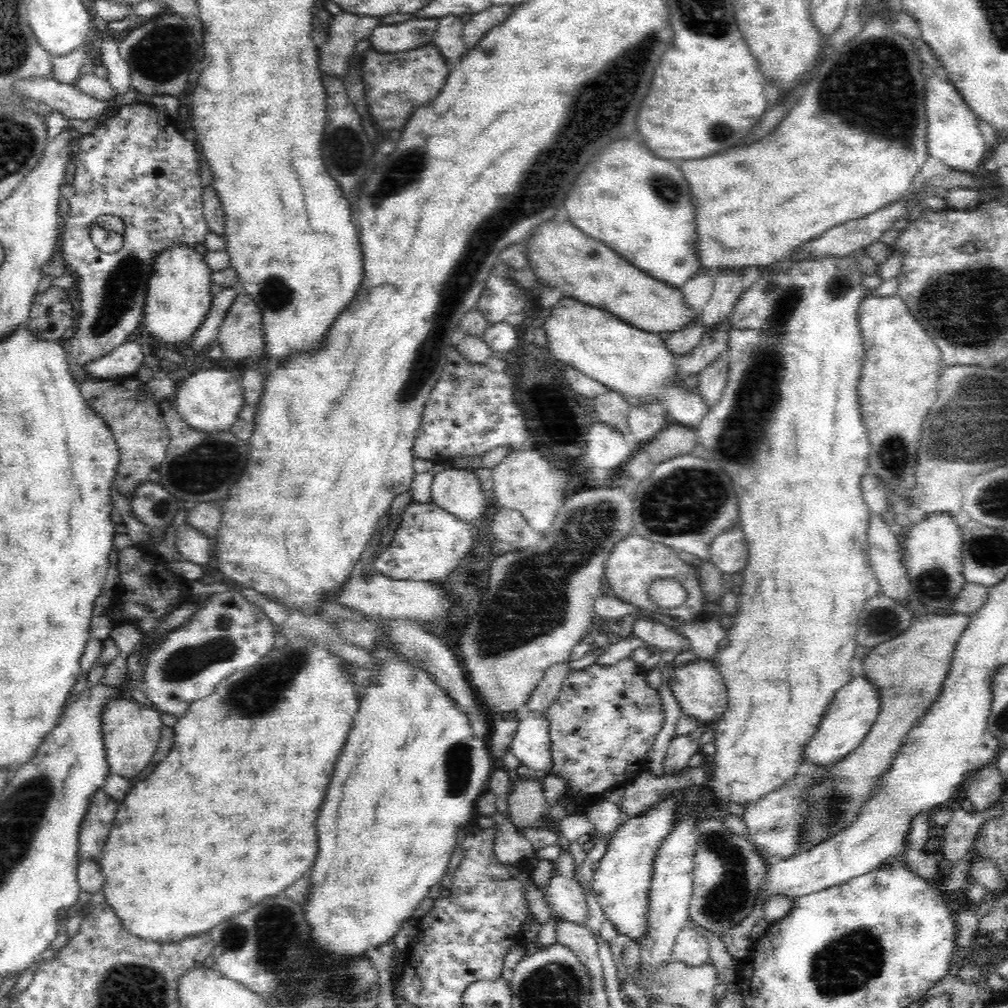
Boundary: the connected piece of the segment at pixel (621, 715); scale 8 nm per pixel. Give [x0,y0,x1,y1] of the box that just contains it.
[546,656,664,802]

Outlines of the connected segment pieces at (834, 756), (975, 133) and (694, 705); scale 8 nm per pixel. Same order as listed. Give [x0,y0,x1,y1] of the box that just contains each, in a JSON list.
[[803,671,879,768],[926,70,987,173],[669,658,727,725]]

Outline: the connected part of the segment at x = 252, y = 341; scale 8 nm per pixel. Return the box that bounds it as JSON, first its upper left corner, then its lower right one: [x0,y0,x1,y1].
[217,290,264,360]

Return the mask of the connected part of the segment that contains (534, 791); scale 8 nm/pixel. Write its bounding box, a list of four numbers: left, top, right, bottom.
[507,780,550,828]

